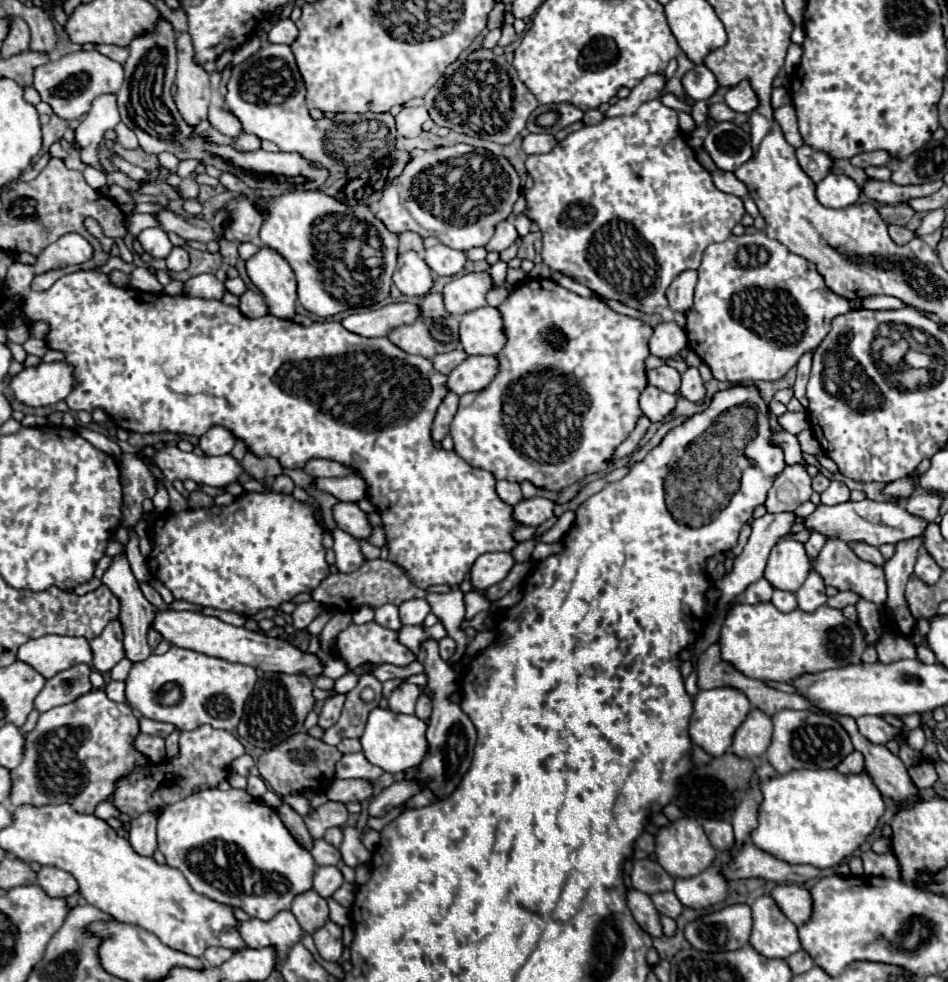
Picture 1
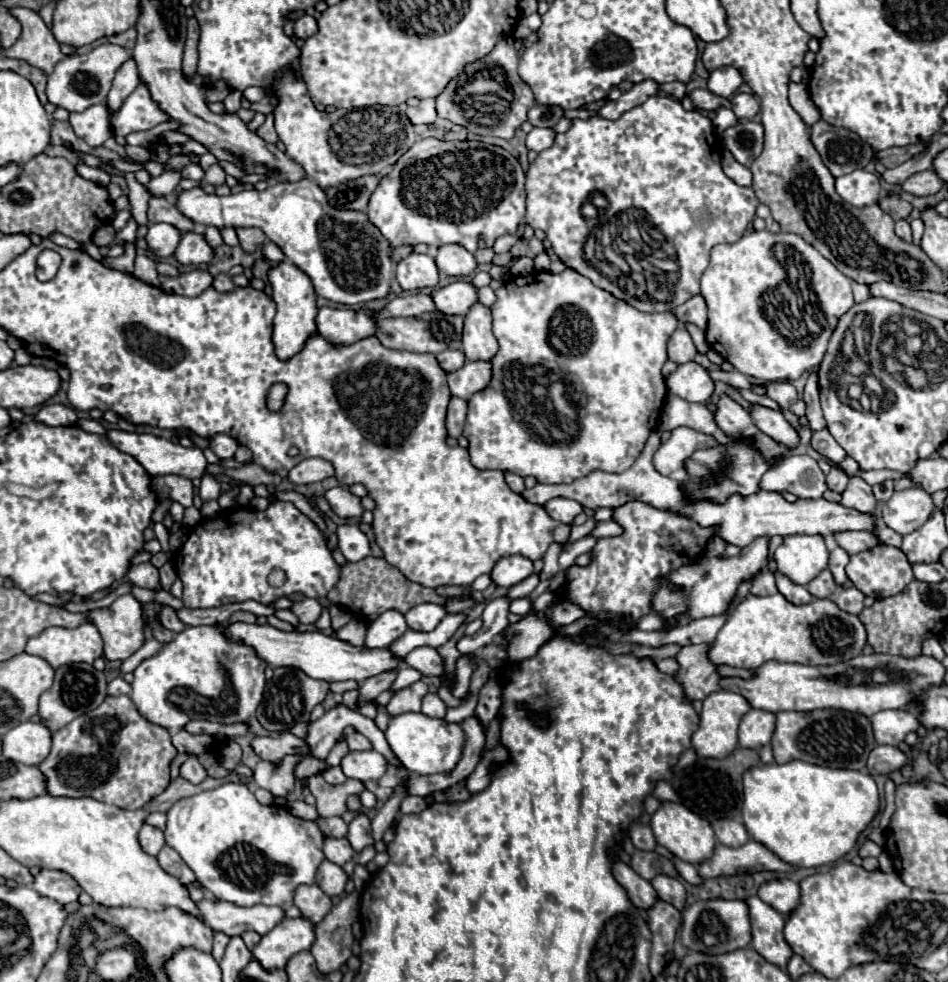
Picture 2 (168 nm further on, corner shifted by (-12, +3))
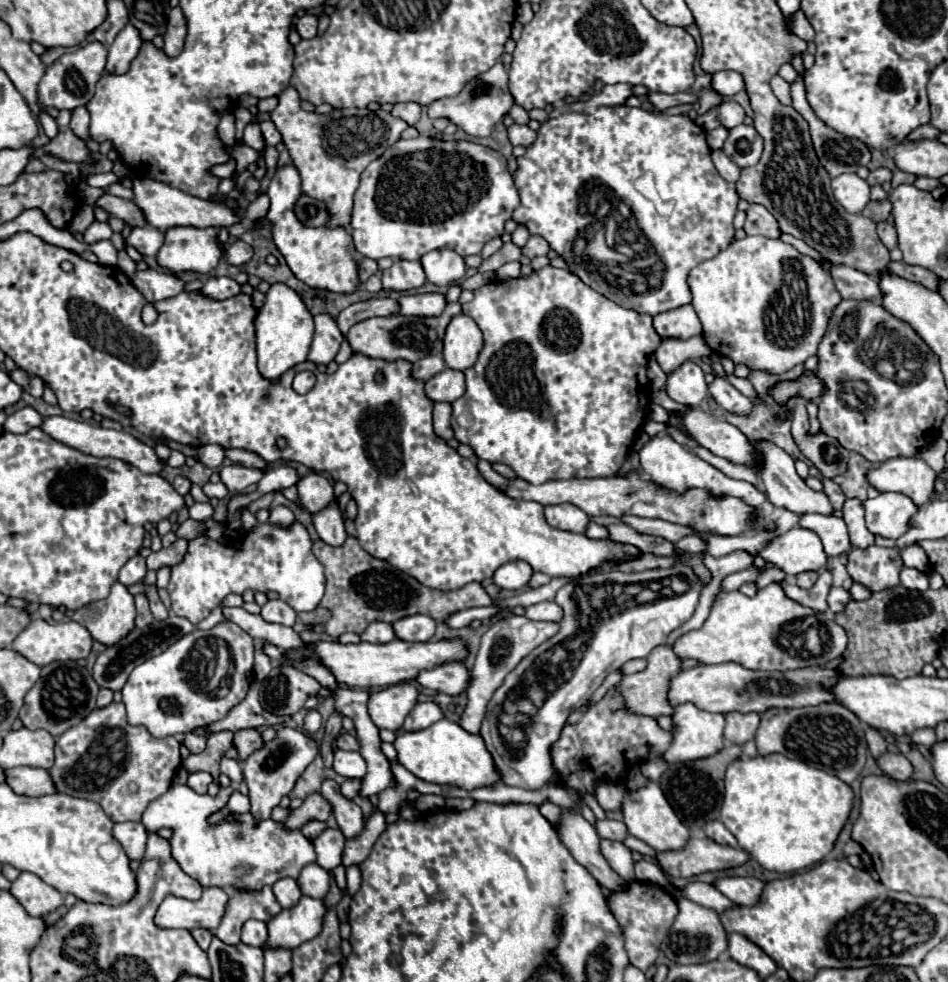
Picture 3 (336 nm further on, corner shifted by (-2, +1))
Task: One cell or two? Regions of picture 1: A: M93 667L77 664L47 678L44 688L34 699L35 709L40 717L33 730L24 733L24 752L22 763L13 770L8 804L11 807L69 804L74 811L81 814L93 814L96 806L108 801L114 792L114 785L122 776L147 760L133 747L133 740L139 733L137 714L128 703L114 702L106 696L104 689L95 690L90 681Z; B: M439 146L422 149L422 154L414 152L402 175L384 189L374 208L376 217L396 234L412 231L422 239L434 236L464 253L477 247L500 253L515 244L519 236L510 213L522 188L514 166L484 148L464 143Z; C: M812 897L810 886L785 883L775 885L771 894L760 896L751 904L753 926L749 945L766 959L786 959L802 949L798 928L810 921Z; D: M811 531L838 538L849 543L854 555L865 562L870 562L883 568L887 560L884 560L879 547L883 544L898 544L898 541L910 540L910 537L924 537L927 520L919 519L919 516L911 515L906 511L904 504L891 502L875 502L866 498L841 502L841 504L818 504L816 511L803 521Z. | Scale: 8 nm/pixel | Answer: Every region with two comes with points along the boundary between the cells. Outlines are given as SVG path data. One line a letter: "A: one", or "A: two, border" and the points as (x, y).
A: two, border (93, 689), (80, 695), (75, 700), (40, 713)
B: two, border (510, 218), (503, 219), (495, 227), (485, 246)
C: two, border (771, 894), (779, 909), (797, 928)
D: two, border (850, 544), (854, 541), (865, 541), (878, 547)

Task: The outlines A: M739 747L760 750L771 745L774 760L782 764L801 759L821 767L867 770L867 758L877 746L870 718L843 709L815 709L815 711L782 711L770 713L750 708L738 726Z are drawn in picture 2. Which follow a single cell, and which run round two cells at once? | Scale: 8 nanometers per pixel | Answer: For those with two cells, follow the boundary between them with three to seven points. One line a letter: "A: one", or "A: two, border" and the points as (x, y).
A: two, border (775, 714), (774, 729), (770, 737), (771, 744)

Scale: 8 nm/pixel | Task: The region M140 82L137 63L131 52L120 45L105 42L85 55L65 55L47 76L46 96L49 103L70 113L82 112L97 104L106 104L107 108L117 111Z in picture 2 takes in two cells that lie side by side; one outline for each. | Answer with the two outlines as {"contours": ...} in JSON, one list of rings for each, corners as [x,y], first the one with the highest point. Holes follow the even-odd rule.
{"contours":[[[[108,42],[94,47],[90,53],[85,55],[65,55],[64,59],[54,66],[52,74],[47,76],[46,96],[48,102],[70,113],[85,111],[92,105],[106,104],[107,95],[118,67],[130,57],[131,52],[120,45]]],[[[131,56],[118,67],[117,73],[115,73],[112,87],[107,95],[107,108],[114,111],[120,109],[120,105],[122,105],[126,97],[138,87],[140,82],[141,79],[137,63]]]]}

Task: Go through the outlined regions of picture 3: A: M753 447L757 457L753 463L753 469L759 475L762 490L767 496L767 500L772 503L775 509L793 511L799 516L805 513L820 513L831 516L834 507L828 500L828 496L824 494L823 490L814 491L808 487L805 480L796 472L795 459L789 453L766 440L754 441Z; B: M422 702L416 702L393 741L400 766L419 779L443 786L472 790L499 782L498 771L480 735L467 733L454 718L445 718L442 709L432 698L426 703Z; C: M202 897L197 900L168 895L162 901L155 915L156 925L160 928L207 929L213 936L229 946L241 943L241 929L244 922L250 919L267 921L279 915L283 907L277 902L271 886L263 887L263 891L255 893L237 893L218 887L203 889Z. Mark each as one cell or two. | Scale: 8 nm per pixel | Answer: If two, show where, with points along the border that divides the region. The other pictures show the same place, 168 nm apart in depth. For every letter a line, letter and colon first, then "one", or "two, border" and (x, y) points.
A: one
B: two, border (444, 718), (440, 718), (418, 730), (402, 730)
C: two, border (230, 891), (225, 913), (215, 932)

